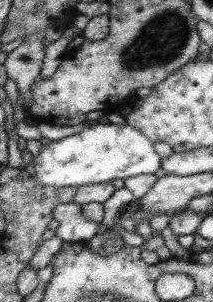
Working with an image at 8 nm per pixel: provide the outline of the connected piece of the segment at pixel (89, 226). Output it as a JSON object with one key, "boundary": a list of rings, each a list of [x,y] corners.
{"boundary":[[[58,204],[52,210],[52,218],[60,222],[56,236],[64,242],[88,242],[92,240],[100,230],[96,222],[88,222],[80,216],[78,204]]]}

